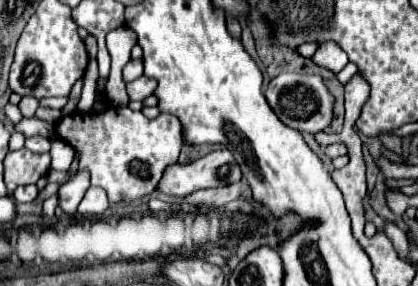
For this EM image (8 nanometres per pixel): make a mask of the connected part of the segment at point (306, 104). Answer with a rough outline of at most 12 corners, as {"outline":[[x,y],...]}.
{"outline":[[282,73],[266,89],[292,129],[318,133],[334,119],[320,75]]}

